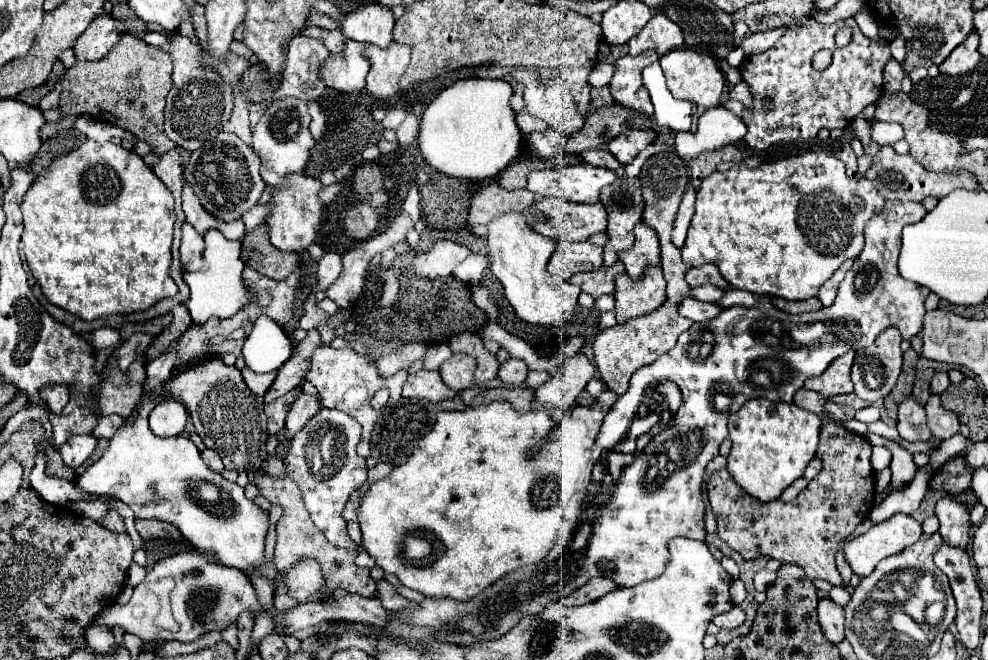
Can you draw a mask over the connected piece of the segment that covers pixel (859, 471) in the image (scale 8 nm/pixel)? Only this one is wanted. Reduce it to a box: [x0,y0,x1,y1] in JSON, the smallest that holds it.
[707,388,875,586]

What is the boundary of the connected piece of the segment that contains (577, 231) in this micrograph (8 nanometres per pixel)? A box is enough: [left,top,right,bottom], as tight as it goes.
[529,198,607,242]

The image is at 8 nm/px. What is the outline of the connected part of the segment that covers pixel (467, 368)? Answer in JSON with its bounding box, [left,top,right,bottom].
[439,354,477,390]

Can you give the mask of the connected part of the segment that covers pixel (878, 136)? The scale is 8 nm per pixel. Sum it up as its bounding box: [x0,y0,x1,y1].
[871,122,905,146]

